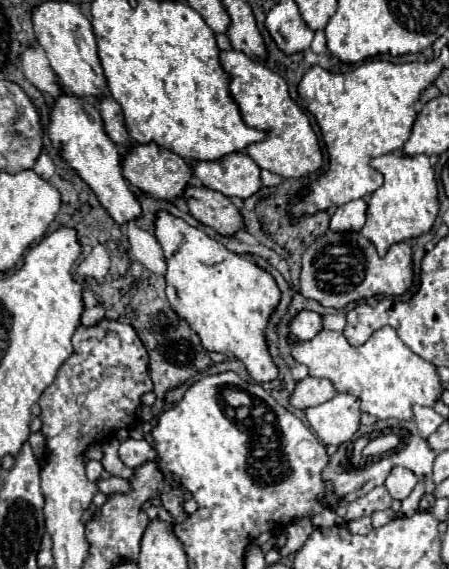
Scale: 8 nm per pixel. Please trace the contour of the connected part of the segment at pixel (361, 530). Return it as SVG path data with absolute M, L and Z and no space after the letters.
M363 516L363 518L359 518L359 520L351 520L351 522L347 522L347 530L349 530L351 534L367 534L367 532L373 530L371 518L369 518L369 516Z

